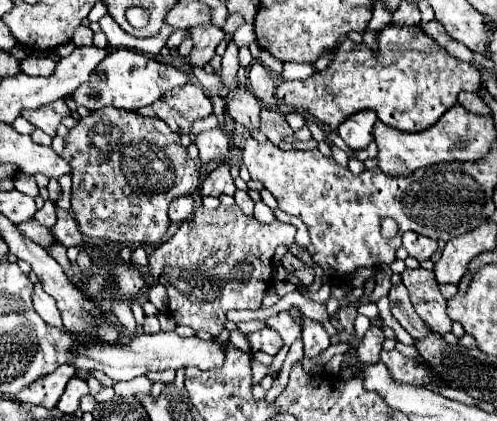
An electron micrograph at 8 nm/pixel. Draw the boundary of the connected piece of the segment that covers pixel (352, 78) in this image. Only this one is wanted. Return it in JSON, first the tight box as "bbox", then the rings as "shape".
{"bbox":[276,26,480,132],"shape":[[[384,26],[376,36],[380,58],[372,56],[372,50],[362,42],[356,44],[352,40],[344,40],[338,46],[336,60],[322,72],[314,72],[306,80],[294,80],[294,82],[280,82],[276,88],[276,100],[292,108],[294,112],[314,118],[328,128],[336,130],[338,124],[342,124],[346,118],[360,110],[374,110],[378,120],[386,126],[392,126],[402,132],[422,132],[440,120],[440,116],[452,108],[458,100],[458,92],[478,92],[480,88],[480,72],[472,68],[466,62],[460,62],[458,58],[450,56],[436,40],[432,40],[428,34],[420,30],[420,26]]]}

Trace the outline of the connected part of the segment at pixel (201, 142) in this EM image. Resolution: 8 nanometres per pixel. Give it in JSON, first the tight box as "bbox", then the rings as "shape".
{"bbox":[194,126,228,164],"shape":[[[216,126],[212,130],[204,130],[200,134],[196,134],[196,142],[194,142],[200,150],[200,158],[202,162],[206,164],[214,164],[214,162],[220,162],[220,158],[226,158],[228,156],[228,138],[226,134]]]}

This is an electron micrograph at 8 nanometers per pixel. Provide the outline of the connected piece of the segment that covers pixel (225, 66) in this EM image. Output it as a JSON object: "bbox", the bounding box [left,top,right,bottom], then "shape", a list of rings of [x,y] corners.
{"bbox":[220,42,240,90],"shape":[[[230,42],[224,56],[222,56],[222,68],[220,68],[222,82],[228,90],[234,90],[238,86],[238,80],[236,80],[238,68],[240,68],[240,64],[238,64],[238,46],[234,42]]]}

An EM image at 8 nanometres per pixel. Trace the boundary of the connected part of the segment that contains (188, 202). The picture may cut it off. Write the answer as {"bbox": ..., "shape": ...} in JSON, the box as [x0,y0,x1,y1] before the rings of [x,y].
{"bbox":[168,198,194,224],"shape":[[[176,198],[176,202],[172,202],[172,206],[168,210],[170,222],[172,224],[182,224],[182,222],[190,220],[192,218],[192,206],[194,206],[192,198]]]}

